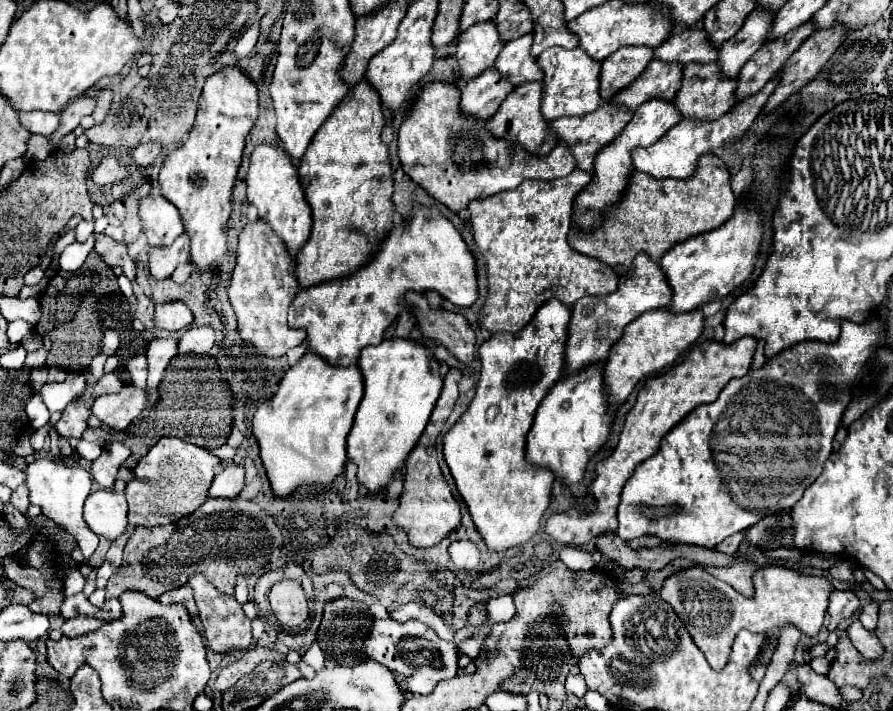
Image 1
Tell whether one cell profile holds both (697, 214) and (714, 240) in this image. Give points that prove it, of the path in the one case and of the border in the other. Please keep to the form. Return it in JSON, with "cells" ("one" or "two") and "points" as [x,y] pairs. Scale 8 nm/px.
{"cells":"two","points":[[659,263],[662,257],[674,245],[724,225],[734,215],[738,201]]}

